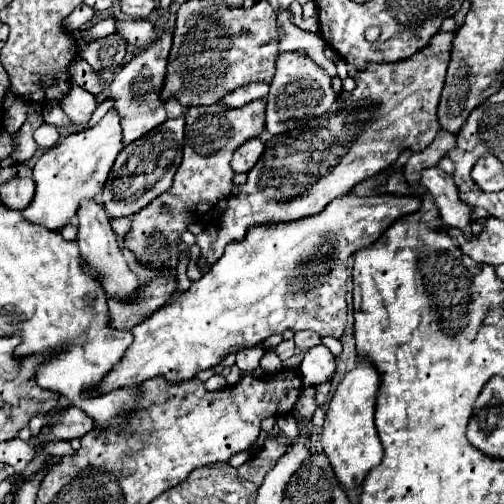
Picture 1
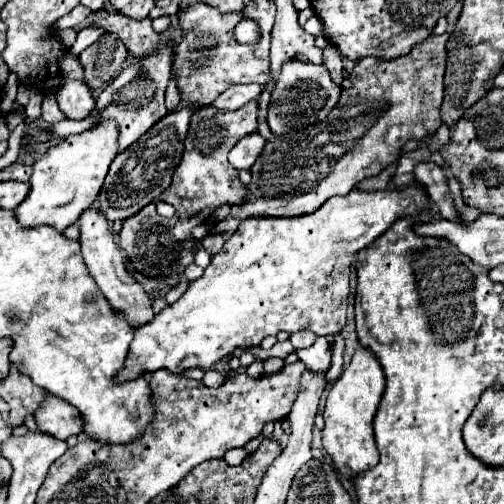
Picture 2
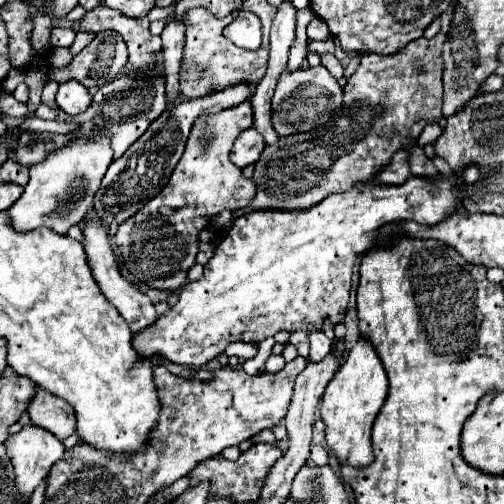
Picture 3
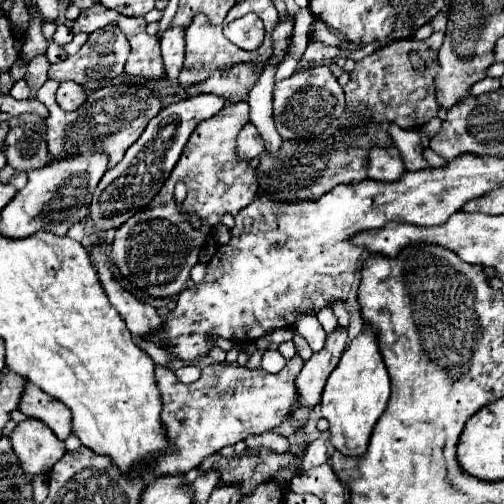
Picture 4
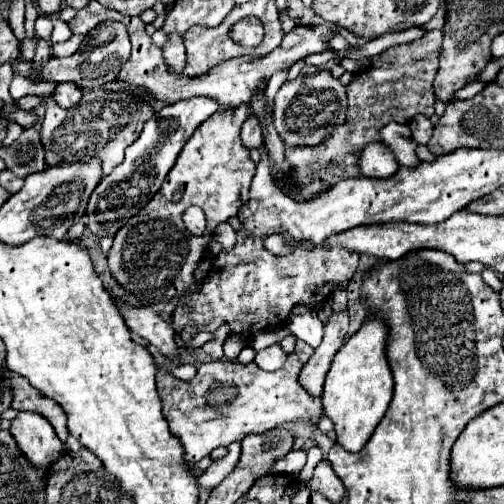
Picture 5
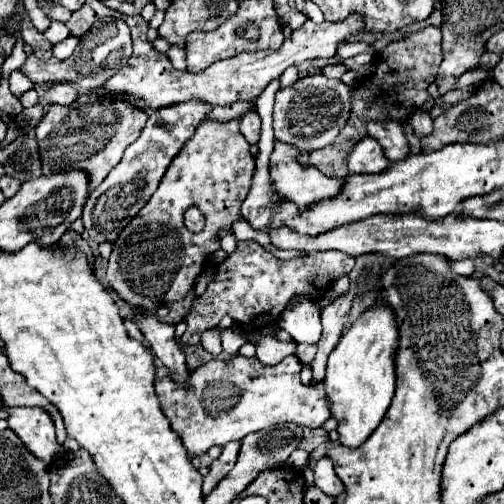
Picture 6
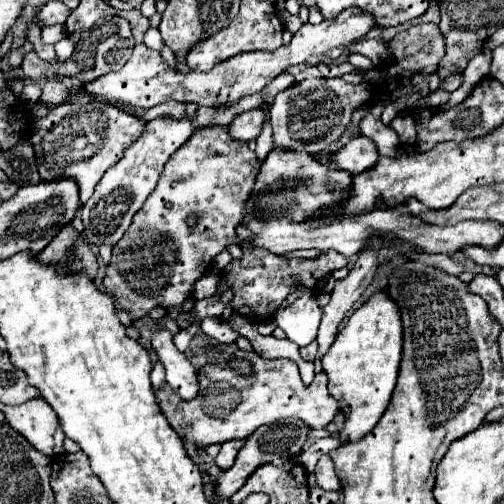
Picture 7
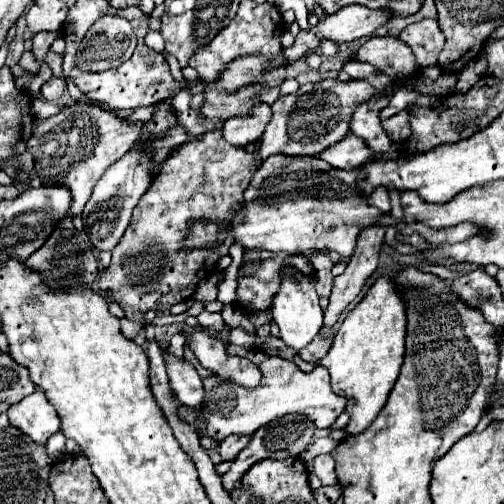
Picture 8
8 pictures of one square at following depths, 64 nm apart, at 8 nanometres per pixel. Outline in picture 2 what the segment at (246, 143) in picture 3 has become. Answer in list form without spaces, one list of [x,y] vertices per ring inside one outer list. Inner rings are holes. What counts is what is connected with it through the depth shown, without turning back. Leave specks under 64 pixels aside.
[[[252,134],[252,136],[244,136],[230,152],[230,164],[236,170],[248,170],[252,168],[252,164],[256,162],[256,158],[260,156],[262,148],[264,148],[266,140],[260,134]]]

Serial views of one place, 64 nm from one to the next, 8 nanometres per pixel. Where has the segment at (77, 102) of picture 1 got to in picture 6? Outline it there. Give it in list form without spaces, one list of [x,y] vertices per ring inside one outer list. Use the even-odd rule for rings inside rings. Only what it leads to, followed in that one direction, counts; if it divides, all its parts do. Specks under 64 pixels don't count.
[[[60,82],[60,84],[52,84],[46,92],[44,92],[44,104],[62,104],[68,106],[78,98],[78,88],[70,82]]]

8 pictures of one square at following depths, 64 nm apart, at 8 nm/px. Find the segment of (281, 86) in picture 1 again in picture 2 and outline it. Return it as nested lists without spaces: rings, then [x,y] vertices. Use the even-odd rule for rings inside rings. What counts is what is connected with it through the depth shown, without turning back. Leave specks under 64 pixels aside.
[[[298,58],[286,60],[282,64],[282,72],[274,80],[274,88],[270,96],[270,106],[268,106],[270,130],[276,136],[280,136],[280,134],[288,134],[290,130],[304,128],[310,122],[324,120],[330,114],[330,110],[338,104],[340,92],[342,88],[332,82],[326,66],[316,66],[310,62],[302,62]]]

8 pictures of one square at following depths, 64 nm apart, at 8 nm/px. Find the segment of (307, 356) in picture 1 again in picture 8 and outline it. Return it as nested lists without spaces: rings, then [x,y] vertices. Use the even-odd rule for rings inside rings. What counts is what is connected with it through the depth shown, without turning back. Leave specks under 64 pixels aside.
[[[284,268],[280,292],[272,300],[272,320],[280,328],[280,338],[292,346],[294,350],[302,350],[306,344],[314,340],[318,330],[322,328],[322,308],[318,304],[318,294],[314,290],[314,280],[300,274],[296,268]]]

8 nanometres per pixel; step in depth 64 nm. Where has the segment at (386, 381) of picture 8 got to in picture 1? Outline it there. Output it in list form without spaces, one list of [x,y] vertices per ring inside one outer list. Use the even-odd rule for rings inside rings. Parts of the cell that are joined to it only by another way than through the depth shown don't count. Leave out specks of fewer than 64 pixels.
[[[358,360],[358,366],[344,376],[338,390],[334,392],[334,398],[328,402],[320,442],[338,482],[344,488],[358,488],[364,482],[366,474],[382,460],[382,444],[374,426],[374,404],[378,386],[380,376],[376,368],[368,360]]]

